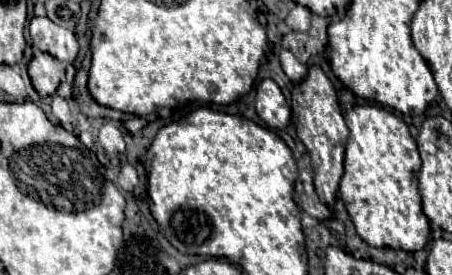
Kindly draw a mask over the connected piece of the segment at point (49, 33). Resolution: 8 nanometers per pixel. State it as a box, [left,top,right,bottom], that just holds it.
[30,17,78,61]

